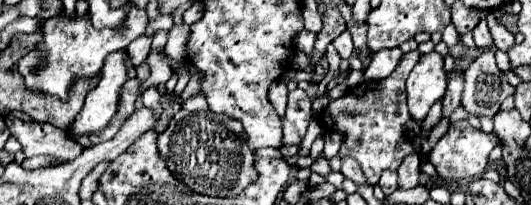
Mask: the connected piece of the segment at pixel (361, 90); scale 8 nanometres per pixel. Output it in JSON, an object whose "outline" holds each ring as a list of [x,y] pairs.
{"outline":[[[408,52],[400,60],[398,68],[384,80],[364,82],[352,88],[344,98],[338,98],[328,104],[320,114],[320,124],[326,130],[336,130],[344,136],[340,156],[352,156],[358,160],[368,184],[376,186],[384,170],[398,170],[400,162],[414,152],[410,138],[406,136],[406,122],[410,120],[406,106],[406,78],[412,72],[420,58],[420,52]]]}

